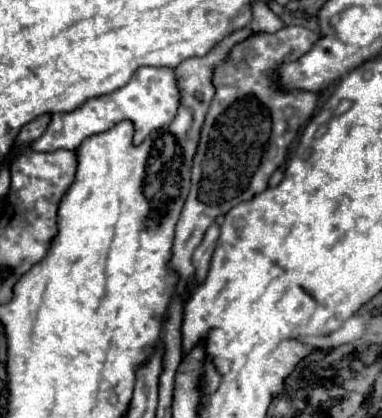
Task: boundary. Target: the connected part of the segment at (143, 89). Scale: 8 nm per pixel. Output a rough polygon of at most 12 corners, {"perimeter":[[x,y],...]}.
{"perimeter":[[142,66],[116,92],[52,114],[30,148],[76,150],[122,120],[134,144],[180,106],[174,70]]}

